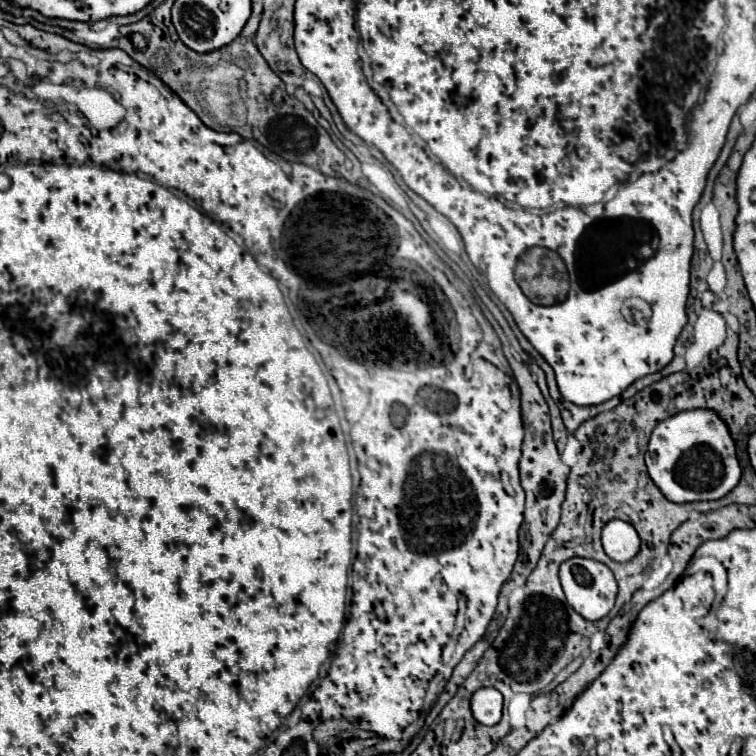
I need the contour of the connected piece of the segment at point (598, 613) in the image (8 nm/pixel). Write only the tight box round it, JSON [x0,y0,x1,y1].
[560,557,618,621]

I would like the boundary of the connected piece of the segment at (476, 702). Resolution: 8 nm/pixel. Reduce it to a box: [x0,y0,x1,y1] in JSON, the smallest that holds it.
[470,687,502,725]

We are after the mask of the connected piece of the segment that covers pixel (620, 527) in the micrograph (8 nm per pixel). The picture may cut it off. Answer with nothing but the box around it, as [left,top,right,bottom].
[602,519,640,561]

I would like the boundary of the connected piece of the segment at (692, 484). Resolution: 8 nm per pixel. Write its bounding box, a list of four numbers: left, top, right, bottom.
[646,409,742,503]

